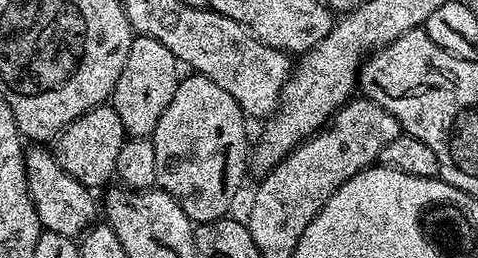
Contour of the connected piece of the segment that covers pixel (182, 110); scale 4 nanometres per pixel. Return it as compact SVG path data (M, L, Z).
M187 74L180 79L173 94L173 102L165 106L161 122L157 122L150 137L153 154L157 154L157 174L155 183L185 210L185 214L196 225L208 224L224 219L243 184L243 175L249 172L249 140L247 144L247 124L239 104L209 78L198 74Z

